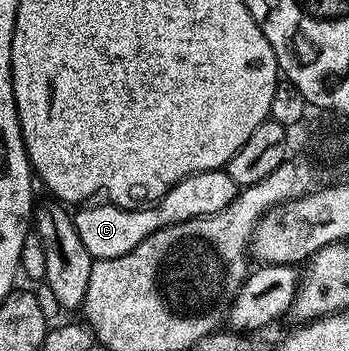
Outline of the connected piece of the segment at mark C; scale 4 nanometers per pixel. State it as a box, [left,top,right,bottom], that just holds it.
[73,168,240,261]

